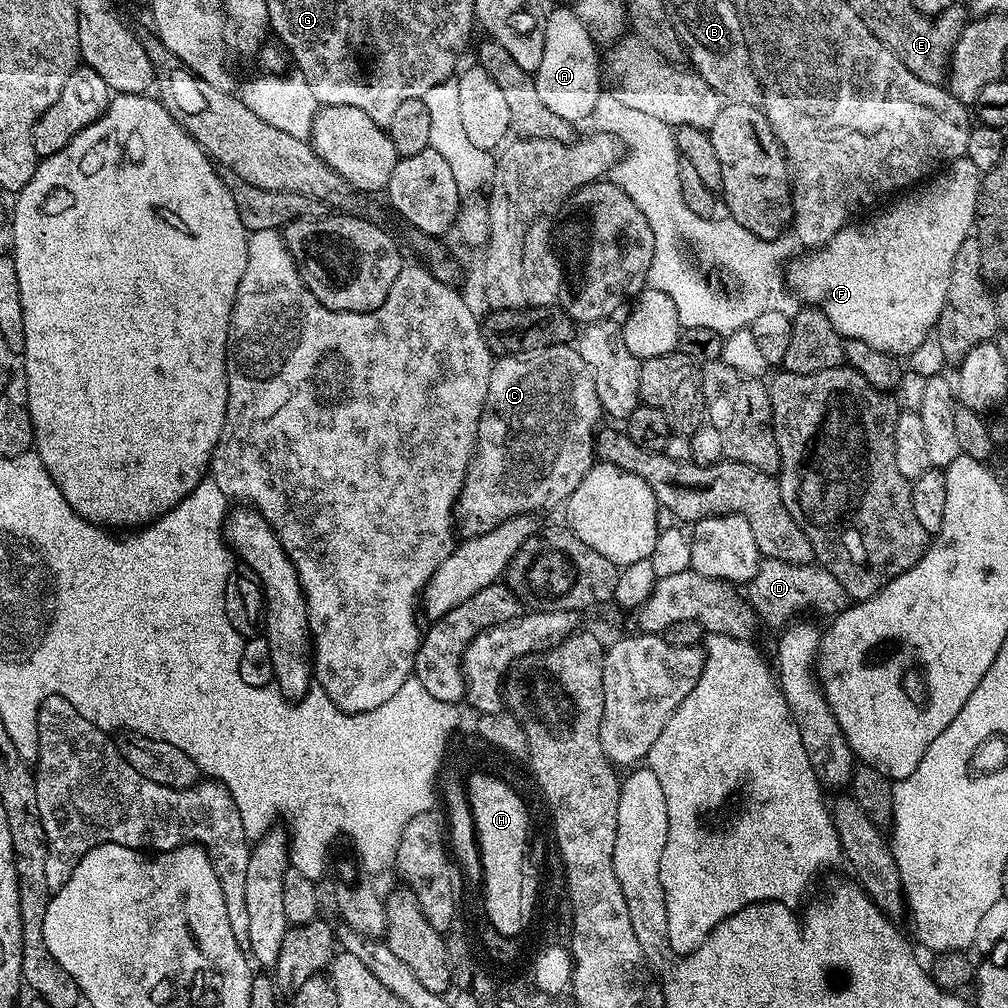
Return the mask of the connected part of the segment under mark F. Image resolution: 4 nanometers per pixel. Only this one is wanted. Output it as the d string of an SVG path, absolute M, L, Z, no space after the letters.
M967 158L952 161L927 182L897 195L884 206L889 208L881 207L872 214L877 216L861 219L860 228L849 226L838 230L827 246L805 251L805 256L798 257L796 261L793 259L786 268L787 287L797 301L822 310L822 314L826 314L828 321L843 336L866 342L866 346L874 346L874 350L882 350L891 356L907 358L913 350L922 346L927 336L933 335L942 314L954 254L958 254L958 246L962 246L962 242L966 242L966 238L974 232L981 179L982 173L974 162Z

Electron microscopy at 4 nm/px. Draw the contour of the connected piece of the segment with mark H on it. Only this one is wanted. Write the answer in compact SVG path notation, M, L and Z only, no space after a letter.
M476 772L467 777L466 789L473 826L482 841L484 868L488 868L488 912L496 920L500 932L516 932L524 916L524 893L526 877L520 865L522 835L530 830L528 808L524 800L504 780L488 772Z

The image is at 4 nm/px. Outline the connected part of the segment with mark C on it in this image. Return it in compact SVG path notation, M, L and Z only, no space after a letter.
M571 343L550 344L546 348L536 348L530 352L517 352L515 354L504 354L493 363L490 374L490 390L486 394L486 402L482 410L482 418L478 424L478 438L476 439L476 454L472 457L468 473L464 479L464 485L460 491L460 498L456 502L454 513L458 532L464 538L481 536L490 530L494 530L503 520L513 520L515 516L527 516L537 514L543 508L552 508L555 504L563 505L568 496L574 493L575 488L582 482L584 475L594 465L594 453L596 451L596 433L602 424L602 409L598 402L598 390L592 381L592 371L582 362L582 354L579 347Z

